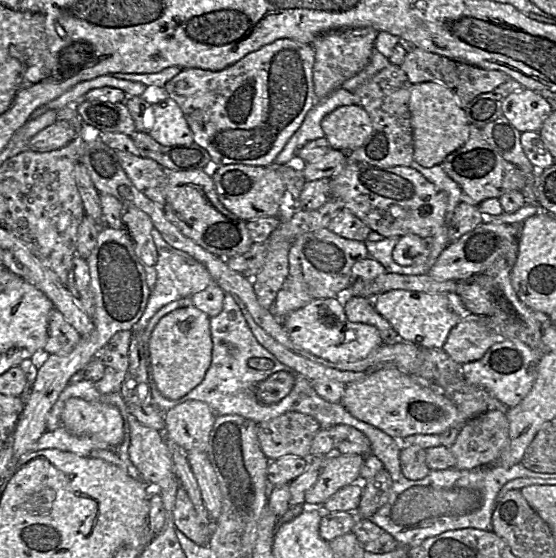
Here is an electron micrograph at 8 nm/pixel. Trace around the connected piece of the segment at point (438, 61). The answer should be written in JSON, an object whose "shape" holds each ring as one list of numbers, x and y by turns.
{"shape":[[419,48,407,52,400,67,412,84,436,82,447,87,462,107,467,106,478,95,488,93,510,79,501,71,485,70]]}

